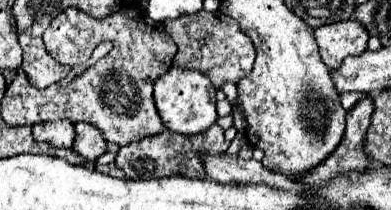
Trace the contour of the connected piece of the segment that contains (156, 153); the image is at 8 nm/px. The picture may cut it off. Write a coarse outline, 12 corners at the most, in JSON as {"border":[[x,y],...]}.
{"border":[[223,128],[145,136],[119,146],[131,180],[207,178],[203,156],[225,154]]}

